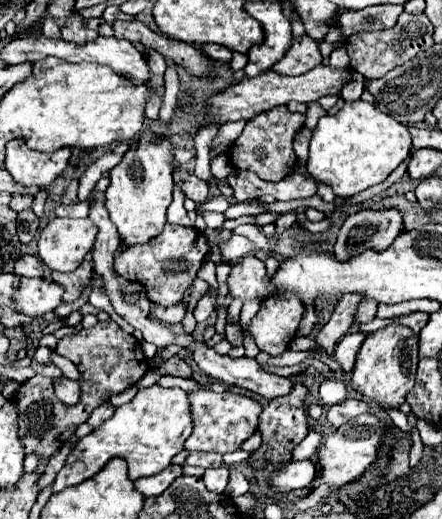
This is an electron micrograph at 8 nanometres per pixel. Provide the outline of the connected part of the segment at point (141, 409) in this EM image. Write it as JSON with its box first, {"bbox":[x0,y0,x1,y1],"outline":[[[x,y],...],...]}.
{"bbox":[54,383,192,493],"outline":[[[158,383],[140,389],[130,403],[118,407],[108,421],[104,421],[98,429],[94,429],[90,435],[82,437],[76,443],[66,459],[66,465],[56,475],[54,493],[94,477],[114,457],[120,457],[128,463],[130,481],[156,475],[164,471],[170,465],[170,459],[184,449],[184,441],[188,439],[190,431],[192,419],[188,393],[180,391],[180,387],[166,389]]]}

